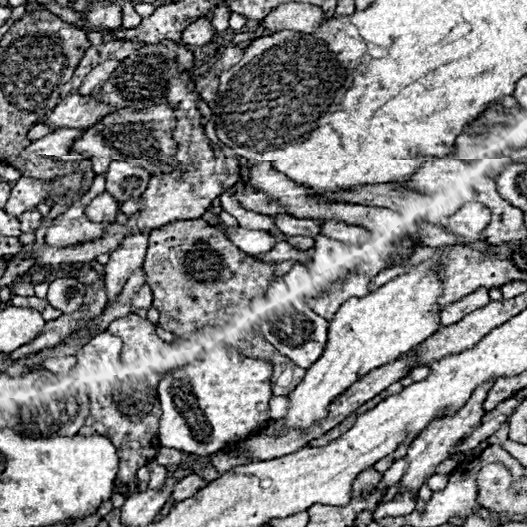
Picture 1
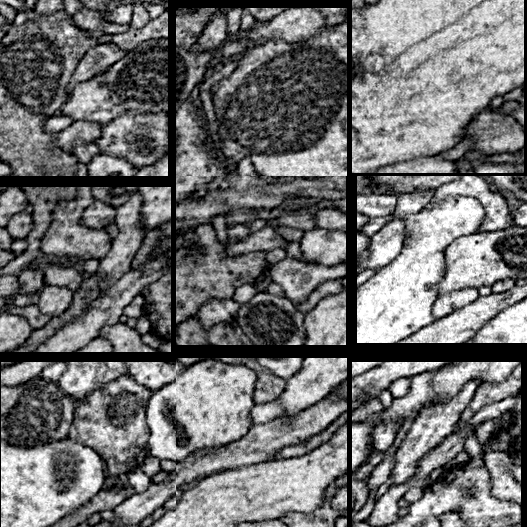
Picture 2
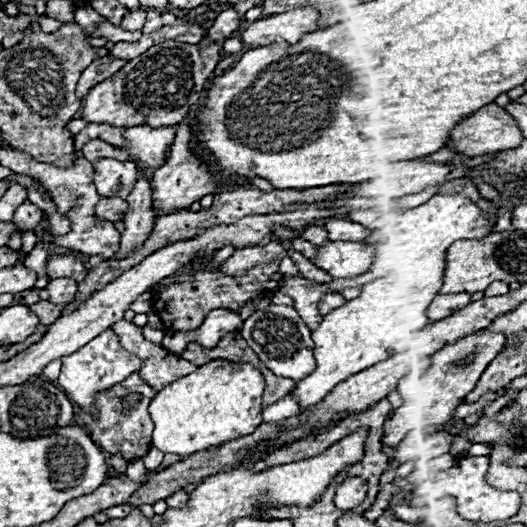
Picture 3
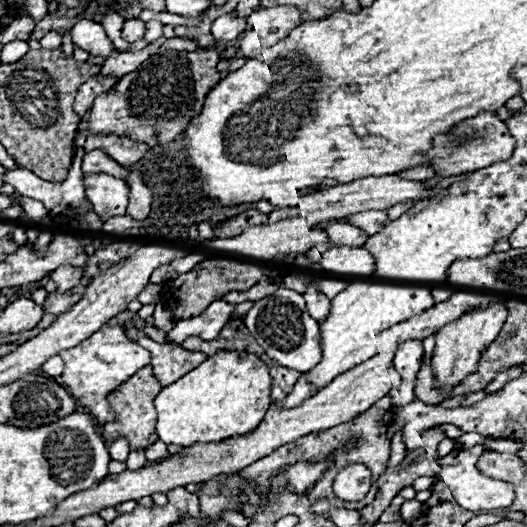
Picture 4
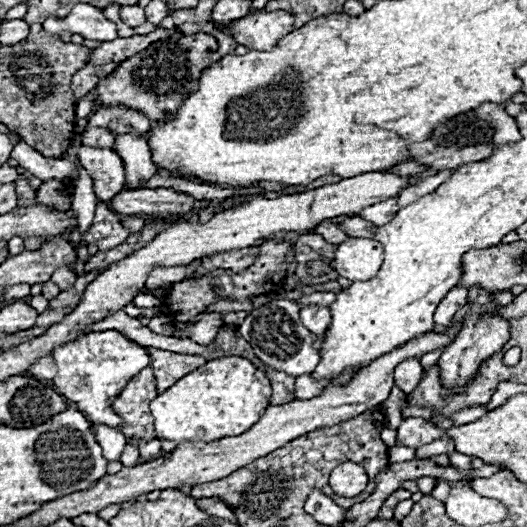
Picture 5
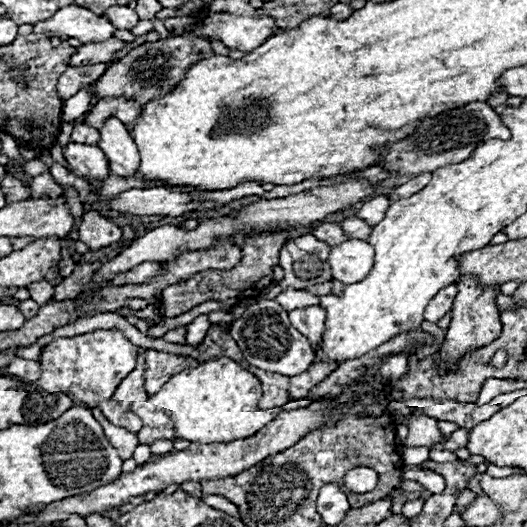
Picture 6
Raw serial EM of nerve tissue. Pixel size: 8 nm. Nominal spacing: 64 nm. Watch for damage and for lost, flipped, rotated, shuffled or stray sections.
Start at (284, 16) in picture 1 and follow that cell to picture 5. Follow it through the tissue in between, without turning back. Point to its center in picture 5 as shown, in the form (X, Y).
(260, 31)

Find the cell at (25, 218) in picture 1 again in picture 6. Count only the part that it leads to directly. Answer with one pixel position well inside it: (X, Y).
(14, 190)

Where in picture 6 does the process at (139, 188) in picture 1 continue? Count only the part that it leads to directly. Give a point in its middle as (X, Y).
(89, 162)

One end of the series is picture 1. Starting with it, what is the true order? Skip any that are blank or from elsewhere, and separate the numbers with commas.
1, 2, 3, 4, 5, 6

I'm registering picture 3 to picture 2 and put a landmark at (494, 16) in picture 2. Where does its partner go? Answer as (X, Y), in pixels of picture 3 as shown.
(496, 14)

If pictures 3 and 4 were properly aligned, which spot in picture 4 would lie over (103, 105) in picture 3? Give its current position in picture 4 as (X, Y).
(102, 120)

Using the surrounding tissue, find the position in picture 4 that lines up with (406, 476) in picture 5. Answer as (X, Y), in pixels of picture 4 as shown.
(411, 474)

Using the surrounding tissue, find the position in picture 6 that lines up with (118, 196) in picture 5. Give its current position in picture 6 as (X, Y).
(106, 196)

